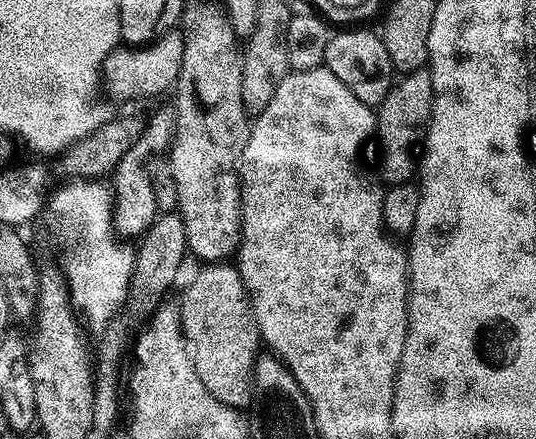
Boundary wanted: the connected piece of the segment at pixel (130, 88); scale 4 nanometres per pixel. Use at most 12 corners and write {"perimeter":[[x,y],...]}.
{"perimeter":[[185,33],[105,60],[112,99],[161,96],[183,66]]}

